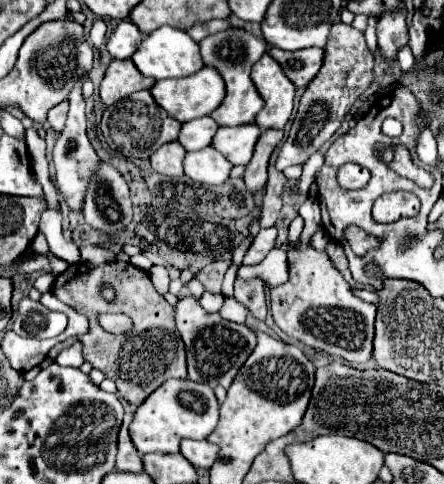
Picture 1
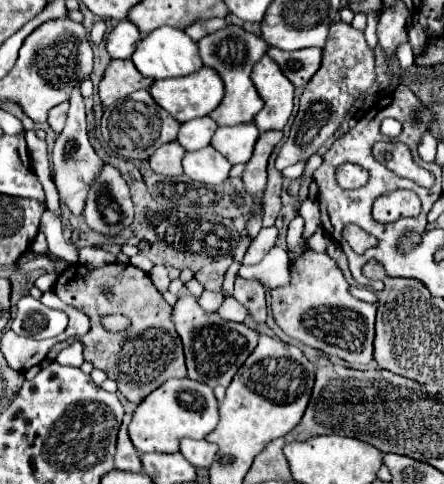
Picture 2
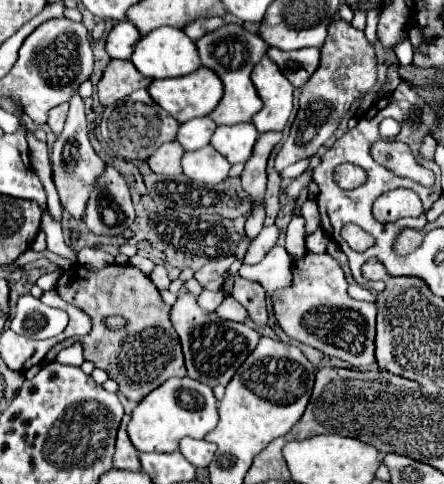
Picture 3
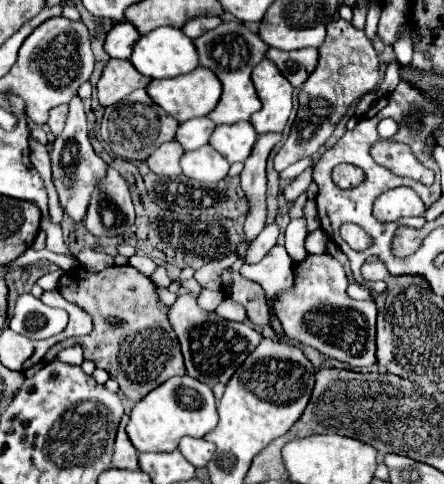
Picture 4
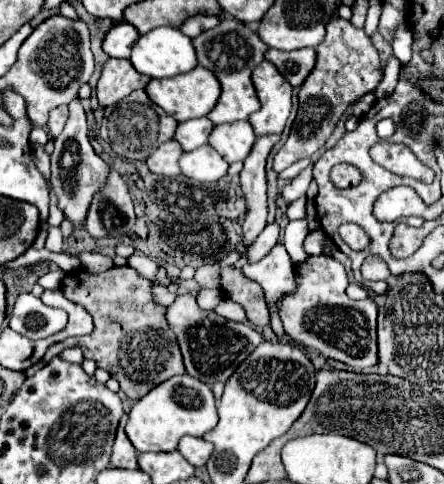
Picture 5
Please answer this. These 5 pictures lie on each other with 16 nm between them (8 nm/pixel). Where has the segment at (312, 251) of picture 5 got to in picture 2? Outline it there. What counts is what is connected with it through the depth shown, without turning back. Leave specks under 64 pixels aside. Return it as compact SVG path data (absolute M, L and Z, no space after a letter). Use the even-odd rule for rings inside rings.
M320 228L320 232L316 232L314 236L310 236L308 246L310 246L312 250L316 250L316 252L326 252L328 242L330 242L330 238L328 238L328 236L326 236L326 232Z

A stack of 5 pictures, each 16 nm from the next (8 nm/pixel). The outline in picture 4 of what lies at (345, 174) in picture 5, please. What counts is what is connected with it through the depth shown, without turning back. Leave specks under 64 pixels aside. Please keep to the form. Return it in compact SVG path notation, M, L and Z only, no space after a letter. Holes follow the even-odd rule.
M338 164L332 168L332 180L338 188L354 188L364 180L364 174L352 164Z

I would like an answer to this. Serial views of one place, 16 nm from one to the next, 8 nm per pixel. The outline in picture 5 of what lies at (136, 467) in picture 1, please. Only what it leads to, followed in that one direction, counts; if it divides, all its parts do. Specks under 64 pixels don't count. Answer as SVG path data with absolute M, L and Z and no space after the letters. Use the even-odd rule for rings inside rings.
M124 414L120 418L120 424L118 424L118 430L116 430L116 440L114 440L114 448L112 448L112 466L116 468L138 468L138 452L136 448L132 446L132 442L128 440L126 432L124 432L124 426L128 422L128 416Z

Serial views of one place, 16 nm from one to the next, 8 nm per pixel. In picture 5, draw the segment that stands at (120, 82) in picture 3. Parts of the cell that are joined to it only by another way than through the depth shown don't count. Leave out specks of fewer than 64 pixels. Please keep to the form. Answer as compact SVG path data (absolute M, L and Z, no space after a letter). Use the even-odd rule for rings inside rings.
M108 58L96 86L98 102L100 106L112 106L118 100L126 98L136 88L144 88L148 80L150 78L140 76L140 72L136 72L132 64L128 64L128 60Z

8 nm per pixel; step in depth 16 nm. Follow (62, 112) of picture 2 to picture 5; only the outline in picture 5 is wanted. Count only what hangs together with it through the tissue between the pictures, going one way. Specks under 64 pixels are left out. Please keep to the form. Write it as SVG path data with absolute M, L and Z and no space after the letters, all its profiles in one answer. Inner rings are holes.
M60 106L60 108L52 110L50 112L50 120L48 120L48 134L52 138L56 138L64 130L66 120L68 120L68 106Z

